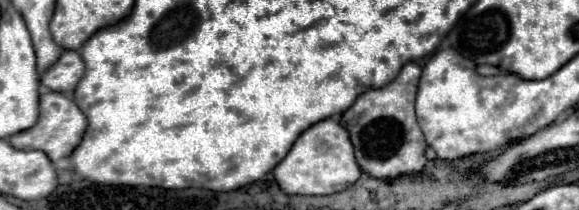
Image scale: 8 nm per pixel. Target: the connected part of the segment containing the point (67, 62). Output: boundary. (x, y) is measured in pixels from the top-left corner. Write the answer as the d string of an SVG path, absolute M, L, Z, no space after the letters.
M63 50L59 60L41 74L41 84L45 84L49 90L71 94L77 82L81 80L85 70L85 64L75 50Z

